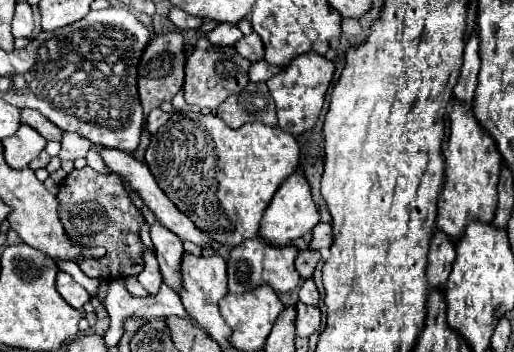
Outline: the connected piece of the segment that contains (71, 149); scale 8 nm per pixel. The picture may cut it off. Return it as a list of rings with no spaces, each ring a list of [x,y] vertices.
[[[64,133],[60,143],[62,143],[62,149],[60,149],[58,157],[62,161],[76,161],[80,157],[86,157],[86,153],[88,153],[88,149],[92,145],[86,137],[76,135],[76,133]]]

